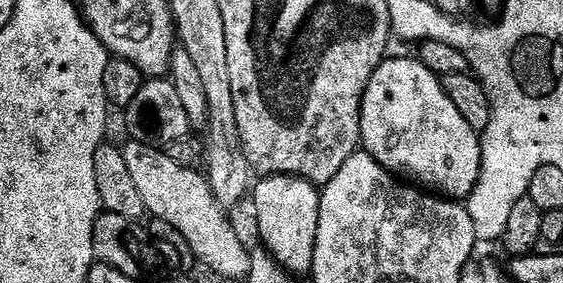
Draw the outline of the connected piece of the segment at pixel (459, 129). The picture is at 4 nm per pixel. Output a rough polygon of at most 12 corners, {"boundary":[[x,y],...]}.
{"boundary":[[387,57],[361,146],[399,180],[469,199],[482,140],[421,59]]}

